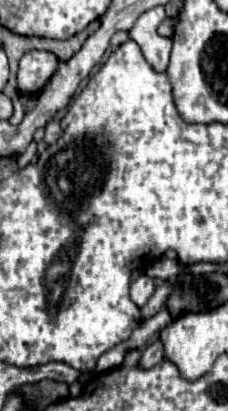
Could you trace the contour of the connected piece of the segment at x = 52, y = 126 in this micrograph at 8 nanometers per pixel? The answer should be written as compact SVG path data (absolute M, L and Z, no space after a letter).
M55 121L47 123L45 127L44 142L47 145L52 145L57 142L62 130L60 124Z

